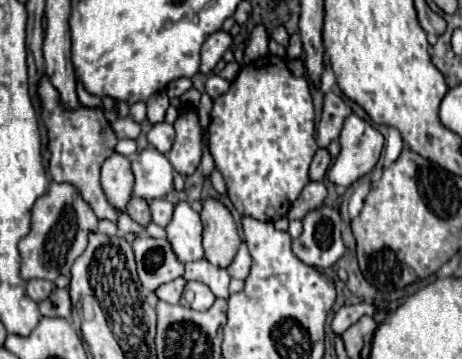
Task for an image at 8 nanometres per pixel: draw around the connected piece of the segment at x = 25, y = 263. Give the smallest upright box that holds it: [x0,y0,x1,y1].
[18,182,98,282]

